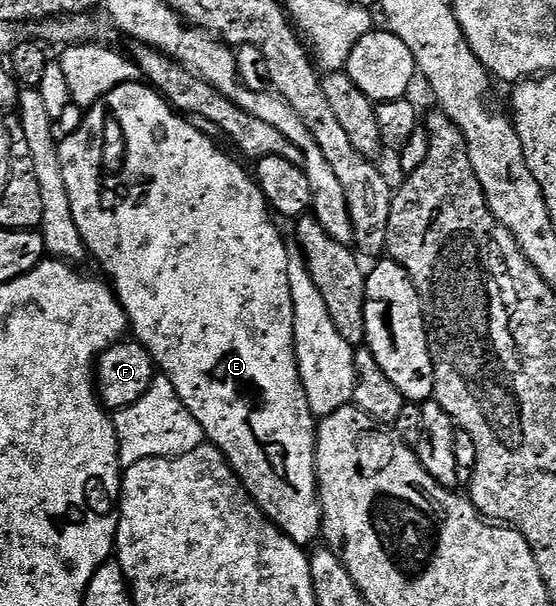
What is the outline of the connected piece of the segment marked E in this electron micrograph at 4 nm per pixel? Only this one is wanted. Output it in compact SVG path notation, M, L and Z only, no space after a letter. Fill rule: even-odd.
M141 81L123 82L109 94L109 101L111 101L111 109L115 112L116 119L124 121L123 133L127 136L127 143L125 142L125 174L127 173L127 181L131 185L121 186L116 193L105 193L101 192L100 189L91 189L89 186L81 184L80 179L76 177L71 177L66 180L66 191L70 201L71 213L77 231L80 232L80 239L87 248L88 254L90 254L93 259L95 256L96 263L103 268L104 274L102 273L102 276L109 282L110 288L113 290L115 296L118 297L119 304L123 307L123 312L126 313L127 324L130 332L132 334L135 332L135 334L133 334L134 340L138 342L138 344L144 345L151 356L152 361L155 362L158 372L162 374L162 376L167 379L168 383L171 384L172 388L175 389L181 403L193 415L193 419L197 419L197 423L201 423L206 440L223 452L227 464L231 466L236 477L239 478L239 484L250 493L251 500L263 510L267 520L275 522L275 525L280 529L281 533L284 533L287 537L291 537L300 547L307 547L307 544L309 544L314 537L318 538L321 533L321 510L317 504L317 482L315 480L315 435L313 432L313 417L305 408L304 402L301 400L298 366L295 363L295 304L291 298L291 287L287 284L287 263L289 260L289 254L287 254L286 247L283 246L282 239L279 238L278 231L275 230L274 223L271 222L272 214L269 212L269 206L267 202L263 200L259 188L254 180L249 176L248 170L246 173L237 162L230 161L230 159L214 145L216 142L202 133L200 129L188 120L186 116L180 115L176 112L176 110L165 100L162 93L148 87Z

